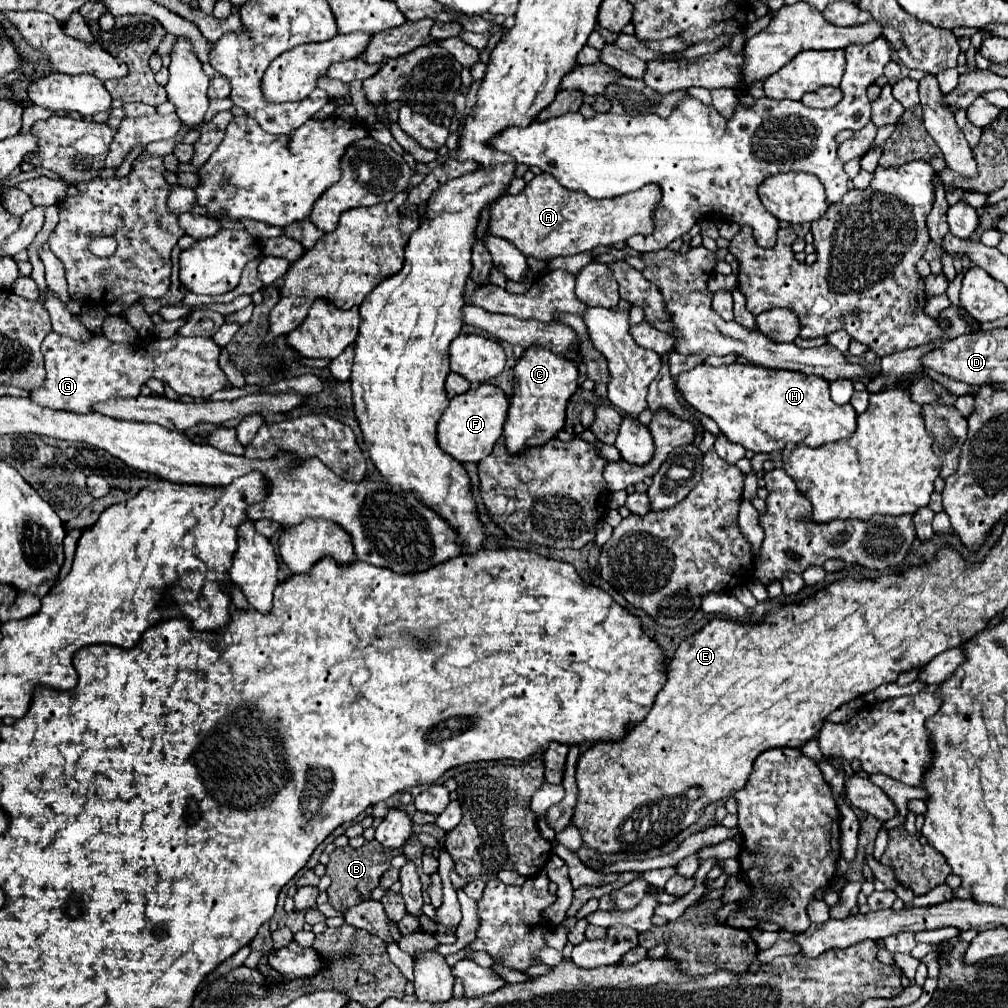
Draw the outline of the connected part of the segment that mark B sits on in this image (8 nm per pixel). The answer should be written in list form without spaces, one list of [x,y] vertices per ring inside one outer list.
[[[377,840],[365,842],[361,848],[351,848],[351,846],[343,846],[343,848],[335,848],[329,856],[327,862],[327,876],[331,878],[331,886],[327,888],[329,894],[329,904],[335,910],[345,912],[351,906],[361,904],[363,900],[371,898],[371,890],[379,886],[379,876],[389,870],[389,860],[397,854],[401,854],[403,848],[397,850],[389,850],[383,844],[379,844]]]

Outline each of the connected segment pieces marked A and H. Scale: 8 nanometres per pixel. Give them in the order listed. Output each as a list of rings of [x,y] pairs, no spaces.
[[[551,174],[535,176],[521,194],[501,196],[491,206],[489,230],[495,236],[511,240],[525,256],[549,260],[555,256],[573,256],[589,252],[597,246],[613,246],[635,234],[651,234],[655,230],[655,212],[659,208],[661,188],[647,184],[641,190],[595,200],[583,192],[563,188]]]
[[[699,364],[689,372],[679,374],[677,388],[683,392],[685,400],[693,404],[701,414],[711,416],[721,432],[731,440],[743,444],[747,450],[753,452],[781,452],[789,442],[795,444],[807,444],[811,448],[817,448],[827,442],[849,438],[857,428],[857,412],[851,404],[835,404],[829,394],[829,382],[821,376],[807,376],[803,372],[791,372],[791,370],[775,370],[775,368],[763,368],[753,364],[723,364],[723,366],[709,366]]]

